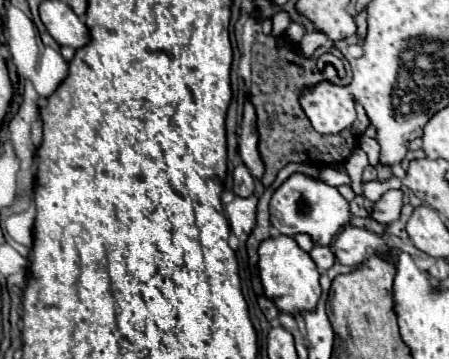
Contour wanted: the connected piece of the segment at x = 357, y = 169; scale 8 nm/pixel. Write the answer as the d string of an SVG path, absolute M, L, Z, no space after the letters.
M356 147L354 153L346 161L346 173L348 173L350 181L352 181L350 185L352 185L352 189L354 189L356 195L362 193L362 181L360 181L360 177L362 177L362 171L366 167L368 167L368 157L366 157L366 153L360 147Z

